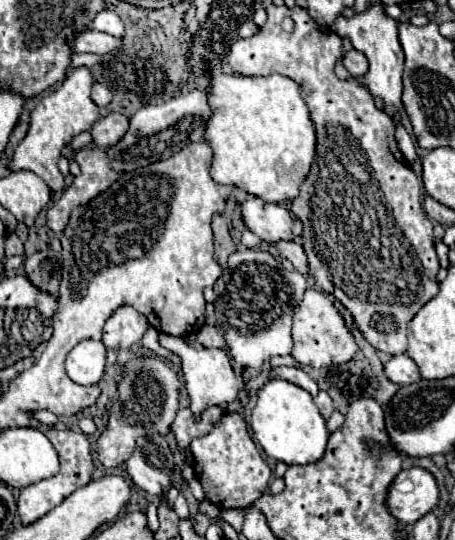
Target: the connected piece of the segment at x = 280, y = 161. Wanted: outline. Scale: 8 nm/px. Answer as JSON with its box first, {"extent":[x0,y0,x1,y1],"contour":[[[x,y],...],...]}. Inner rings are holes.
{"extent":[206,75,316,203],"contour":[[[218,75],[212,79],[208,103],[212,107],[212,119],[206,125],[206,141],[214,151],[210,169],[212,179],[222,185],[236,185],[268,203],[292,201],[298,195],[298,187],[306,179],[316,153],[316,129],[312,127],[310,111],[300,95],[300,85],[282,75]]]}

